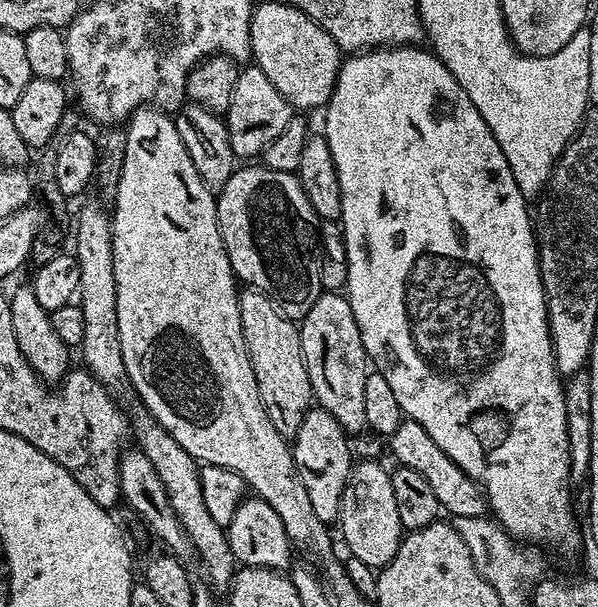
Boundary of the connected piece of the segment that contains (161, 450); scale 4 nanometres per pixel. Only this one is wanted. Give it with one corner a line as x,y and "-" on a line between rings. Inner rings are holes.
86,205
82,214
77,214
72,252
78,259
80,267
80,283
76,294
76,303
82,308
84,315
84,339
80,346
82,357
90,368
101,388
109,391
111,397
126,410
132,435
137,446
148,459
152,459
152,467
156,467
156,475
160,475
164,482
164,491
168,491
168,499
172,503
172,511
176,511
176,519
184,527
188,539
194,545
197,560
202,560
206,568
205,580
215,590
229,590
230,582
234,580
236,562
230,544
226,538
223,526
208,515
208,506
204,504
204,491
200,491
199,462
195,461
164,427
158,425
154,416
146,410
146,405
134,392
134,385
130,382
128,371
124,367
124,355
120,355
120,335
116,323
116,271
114,270
114,236
110,230
112,217
98,205
-
78,225
78,230
77,229
-
218,588
218,589
217,589

